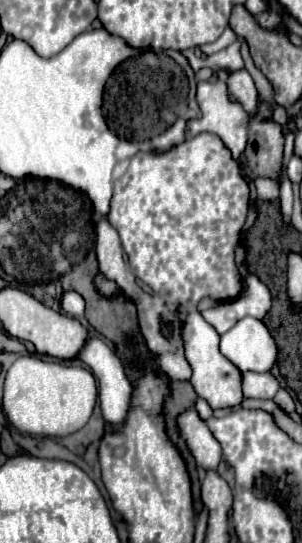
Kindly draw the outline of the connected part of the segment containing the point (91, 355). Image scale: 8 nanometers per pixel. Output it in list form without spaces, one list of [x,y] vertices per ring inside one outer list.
[[[91,334],[85,346],[75,356],[83,364],[87,364],[99,384],[99,400],[103,418],[115,426],[119,426],[129,410],[131,400],[131,384],[125,376],[125,368],[115,350]]]

